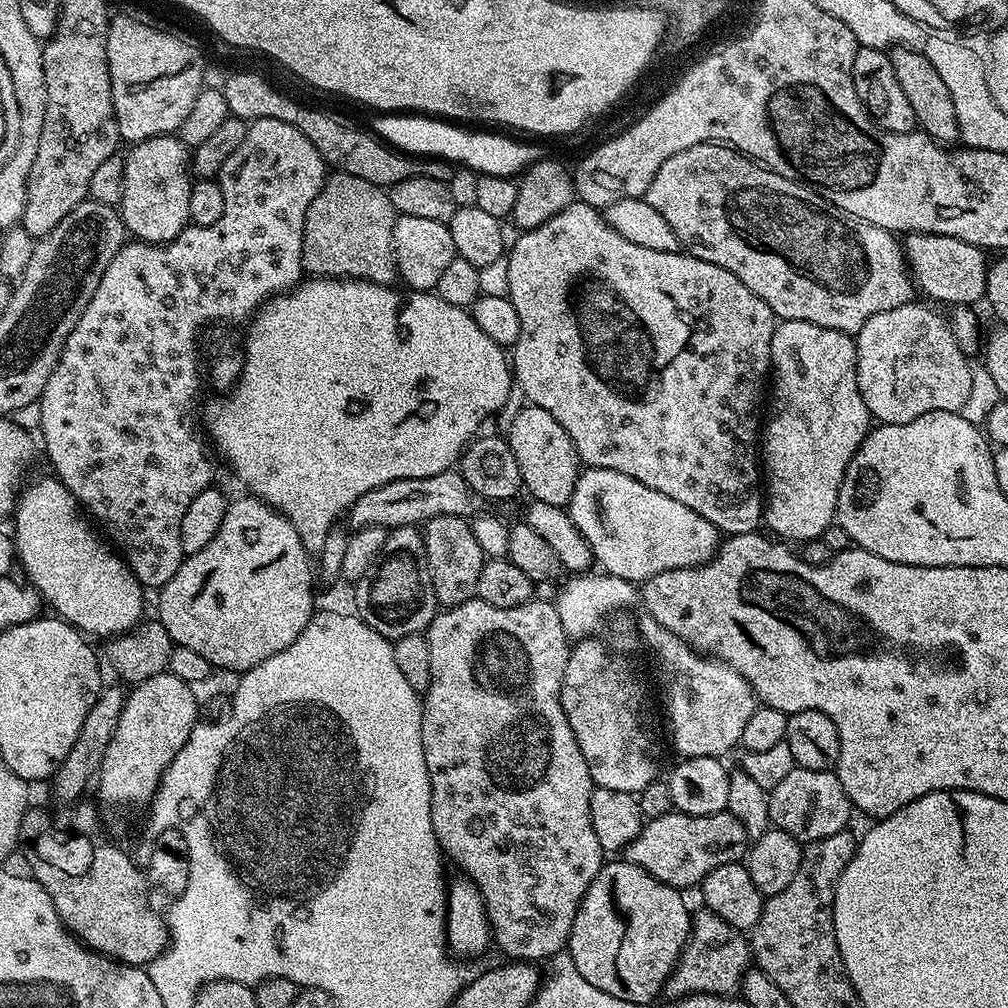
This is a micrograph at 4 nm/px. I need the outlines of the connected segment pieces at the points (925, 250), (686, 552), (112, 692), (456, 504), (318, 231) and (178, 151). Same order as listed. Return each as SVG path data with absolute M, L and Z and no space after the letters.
M914 232L905 235L902 240L904 259L908 262L908 271L912 283L920 288L932 300L951 306L976 306L985 299L988 290L988 265L990 256L985 249L958 238L942 234Z
M585 467L576 480L566 511L574 526L578 526L582 538L586 538L593 561L601 564L599 567L607 575L629 582L643 582L666 570L706 564L716 555L722 543L720 529L706 522L702 514L694 514L690 506L682 506L682 502L674 502L674 498L666 498L666 494L658 494L658 490L650 490L650 486L642 486L642 482L630 478L630 474L618 474L618 470Z
M119 683L101 687L98 698L94 702L94 706L90 706L90 714L86 714L86 722L82 722L82 730L78 730L78 738L74 738L74 746L70 750L70 754L66 754L66 758L57 768L55 776L51 777L52 796L60 803L60 806L71 806L81 799L80 796L88 788L88 783L97 779L100 767L102 766L102 758L106 758L106 746L110 746L110 738L114 738L114 730L118 730L118 718L122 718L122 706L126 695L125 689L120 689Z
M449 470L442 474L430 474L430 478L406 478L386 482L386 486L378 486L362 498L358 498L346 513L346 519L352 523L353 529L369 528L401 528L402 526L420 526L439 516L462 516L475 518L485 511L486 501L464 480L459 470Z
M333 171L318 190L318 198L306 210L302 230L302 266L312 278L373 280L391 285L398 273L394 267L392 239L398 213L387 191L366 178Z
M175 135L155 136L131 145L124 156L124 189L118 205L125 229L145 244L168 244L190 224L190 190L194 183L190 171L190 152Z

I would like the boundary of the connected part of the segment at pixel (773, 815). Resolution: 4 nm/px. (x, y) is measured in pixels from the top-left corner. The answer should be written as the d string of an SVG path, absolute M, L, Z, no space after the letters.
M793 766L790 774L782 778L776 786L768 792L768 822L773 828L781 828L786 834L801 842L811 842L830 838L830 834L838 834L849 827L848 819L854 816L854 809L846 790L842 790L842 782L836 776L835 771L819 772L809 768Z

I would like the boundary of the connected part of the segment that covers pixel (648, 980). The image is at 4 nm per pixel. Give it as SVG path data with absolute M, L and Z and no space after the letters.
M609 859L598 870L594 882L590 882L570 930L566 951L572 956L578 973L603 993L614 994L625 1002L645 1006L651 1002L652 996L659 997L676 968L680 952L688 940L688 931L692 929L688 904L680 896L683 896L681 889L658 882L658 878L646 874L646 870L631 860Z

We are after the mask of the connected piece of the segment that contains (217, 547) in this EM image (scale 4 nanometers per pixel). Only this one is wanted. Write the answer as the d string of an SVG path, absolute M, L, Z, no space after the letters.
M244 494L241 500L233 499L222 518L222 526L218 526L218 534L214 534L214 538L210 538L210 542L206 542L206 546L202 550L198 550L192 556L185 556L178 566L178 574L174 574L174 578L170 578L170 582L166 582L163 588L159 589L160 613L158 613L158 619L160 624L166 626L173 645L202 654L202 658L206 658L206 662L210 662L213 669L225 668L228 672L236 672L235 674L249 672L254 666L266 662L266 658L286 650L286 646L290 646L290 642L294 642L294 638L298 638L298 634L302 634L302 630L306 630L306 626L313 618L312 580L314 581L314 564L312 560L308 561L307 551L309 552L309 549L305 545L304 537L300 536L298 530L294 530L294 526L289 520L277 512L275 508L251 494Z

